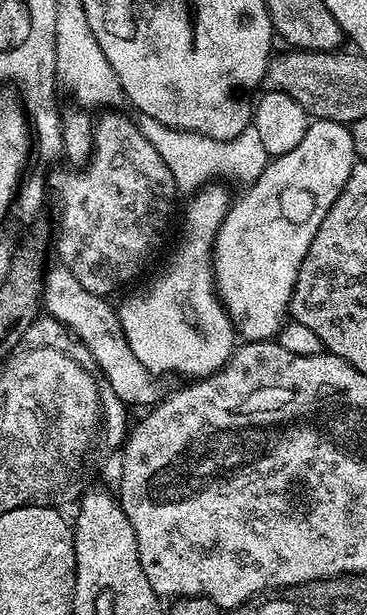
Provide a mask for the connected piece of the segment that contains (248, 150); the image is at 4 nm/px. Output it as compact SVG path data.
M143 115L137 117L136 123L144 138L148 138L152 146L156 146L156 154L164 158L168 170L172 170L172 178L182 194L197 193L211 182L221 181L218 180L221 176L227 176L230 180L243 180L243 185L249 186L256 178L260 178L260 174L264 174L268 163L263 140L253 126L236 134L231 140L217 140L200 132L173 128L164 122L156 122L156 118Z

